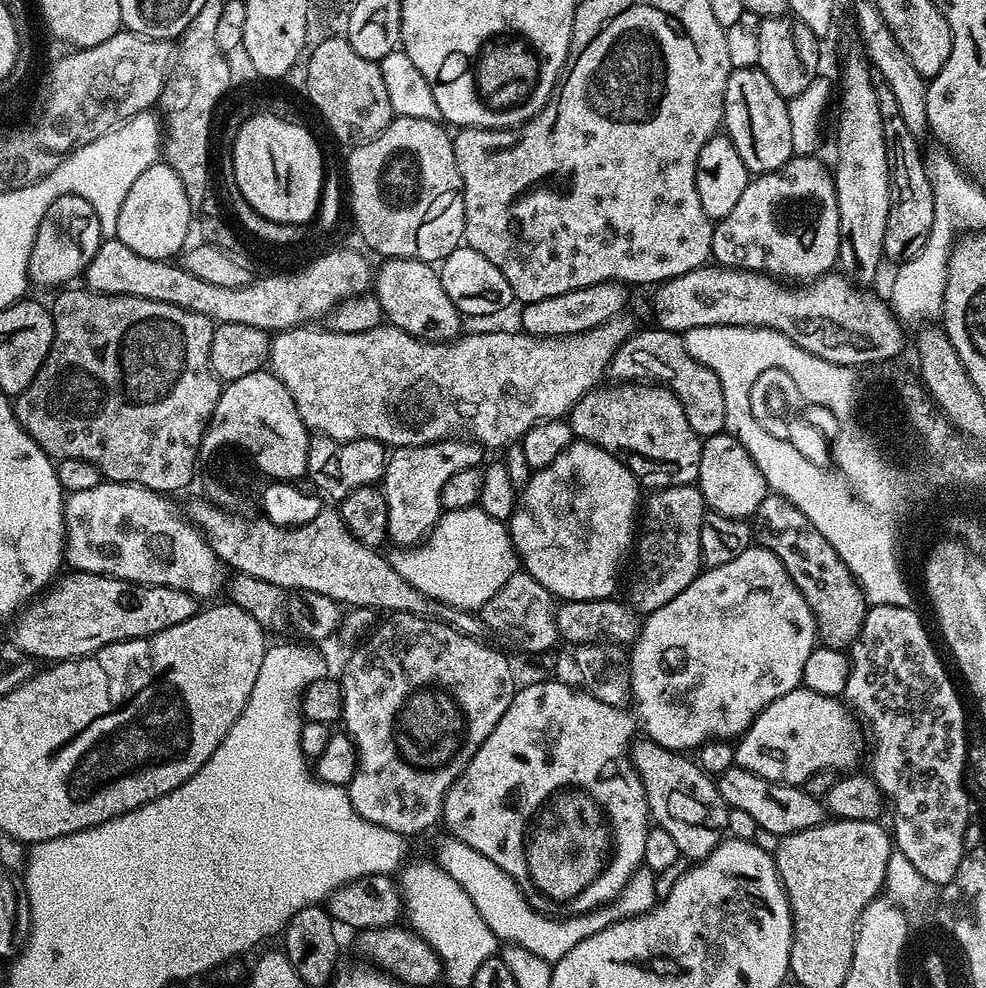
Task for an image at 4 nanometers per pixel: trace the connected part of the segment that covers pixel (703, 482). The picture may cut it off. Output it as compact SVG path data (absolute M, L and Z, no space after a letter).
M727 431L709 436L702 443L702 458L698 466L698 487L704 496L705 505L711 511L735 520L755 517L758 506L770 494L762 470L754 466L754 458L746 454L746 446L738 438L729 436Z

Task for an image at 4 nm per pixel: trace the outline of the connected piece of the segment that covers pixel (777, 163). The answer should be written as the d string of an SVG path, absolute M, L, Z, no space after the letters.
M736 66L732 69L726 82L722 128L738 150L738 158L742 158L749 173L776 172L794 155L790 117L787 113L788 100L780 96L778 90L774 90L770 78L766 78L766 74L759 66L751 67Z

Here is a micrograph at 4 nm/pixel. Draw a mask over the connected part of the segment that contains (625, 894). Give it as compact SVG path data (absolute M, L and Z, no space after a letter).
M445 835L444 841L436 848L434 859L462 890L470 897L470 902L474 902L474 907L478 909L478 914L482 914L482 922L494 930L497 941L505 945L513 944L522 946L522 950L530 950L530 954L538 954L538 958L549 962L562 959L578 942L590 938L590 934L598 934L598 930L606 930L619 920L641 916L643 912L649 912L656 907L658 895L656 896L657 873L649 868L641 867L626 882L626 886L617 894L615 900L610 904L597 908L595 912L584 912L581 916L565 916L557 918L555 916L544 916L538 910L534 910L528 905L528 899L522 894L520 887L502 870L502 866L494 866L486 854L478 854L474 846L466 846L458 838Z

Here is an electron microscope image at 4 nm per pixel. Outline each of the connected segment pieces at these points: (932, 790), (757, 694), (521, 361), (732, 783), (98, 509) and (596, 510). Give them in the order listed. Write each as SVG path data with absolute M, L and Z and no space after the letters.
M874 604L869 607L868 611L864 613L862 630L850 645L848 677L846 678L842 699L852 709L855 719L863 727L865 724L866 727L872 728L872 761L869 762L867 771L870 773L873 782L884 793L885 801L890 805L890 816L892 812L890 832L894 837L895 847L902 854L906 854L906 858L910 858L914 870L918 870L918 874L922 874L924 881L929 885L943 886L950 882L950 878L954 878L966 851L964 835L968 832L970 793L964 783L964 763L968 757L970 736L964 733L964 708L960 705L960 696L956 693L956 688L952 685L952 680L948 677L948 672L944 669L944 664L940 661L940 656L936 653L936 648L932 645L927 630L924 629L923 618L916 611L915 607L903 608L902 606L886 606L885 604Z
M749 546L731 562L704 568L678 598L643 617L627 657L635 719L638 724L640 719L647 739L671 752L687 753L708 740L739 738L770 702L801 687L806 658L817 646L816 619L778 554Z
M621 314L602 322L602 326L594 326L585 332L573 336L530 336L523 330L516 332L472 332L447 342L425 342L416 336L406 334L400 328L381 326L374 330L366 330L362 334L342 334L329 332L320 326L301 326L299 328L285 328L271 337L272 349L268 352L270 370L290 390L290 398L294 398L294 406L298 406L298 414L304 425L313 433L323 434L335 440L376 440L378 443L393 448L413 448L423 444L433 444L439 440L453 439L457 434L471 438L475 443L488 448L507 449L509 444L517 443L533 426L541 424L543 420L559 420L567 417L585 394L592 391L601 383L600 380L609 371L614 354L622 342L632 337L634 325L628 314Z
M734 766L715 777L716 789L734 811L746 811L757 822L758 828L770 830L778 837L789 836L798 830L810 830L825 823L826 809L823 799L804 792L803 787L795 784L779 784L762 778L745 768Z
M102 480L93 489L69 493L64 504L66 529L65 561L77 572L117 577L134 584L166 586L180 589L198 600L221 593L225 587L224 564L209 546L204 533L165 493L152 491L140 484Z
M573 439L566 450L562 450L562 454L550 466L545 468L537 468L533 471L526 483L524 489L518 492L516 508L512 512L512 517L506 521L508 537L512 539L513 549L518 557L519 563L522 565L523 571L529 572L530 575L542 582L542 586L546 586L546 590L557 601L567 600L592 600L606 599L615 597L616 579L620 576L620 567L624 564L624 555L629 555L630 549L634 544L634 537L638 532L638 509L642 504L642 485L637 480L635 474L629 470L614 454L610 454L606 450L602 450L598 446L594 446L585 440Z

